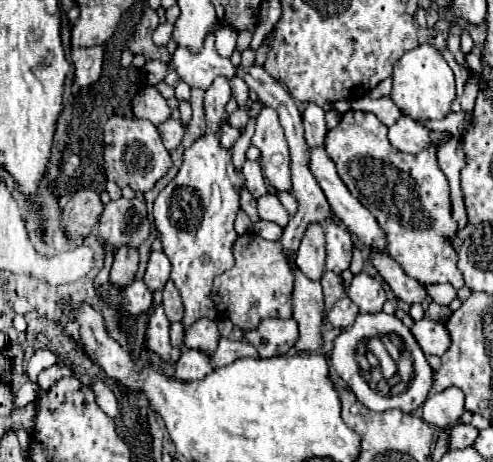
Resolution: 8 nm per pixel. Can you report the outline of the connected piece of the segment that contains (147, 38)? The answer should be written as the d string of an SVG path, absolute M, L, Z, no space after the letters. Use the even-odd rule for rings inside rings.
M148 7L148 9L144 11L142 21L140 21L140 25L136 27L134 35L128 39L128 49L130 49L132 53L142 53L146 59L152 59L152 61L158 59L158 61L168 63L168 61L170 61L170 55L168 55L166 47L158 47L158 45L154 45L154 41L152 41L152 33L154 33L154 29L156 29L158 25L160 25L160 21L158 21L156 11Z

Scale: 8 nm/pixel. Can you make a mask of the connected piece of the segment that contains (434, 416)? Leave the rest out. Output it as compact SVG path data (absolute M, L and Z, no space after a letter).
M448 387L434 393L424 403L424 421L438 429L454 427L464 413L464 393L458 387Z

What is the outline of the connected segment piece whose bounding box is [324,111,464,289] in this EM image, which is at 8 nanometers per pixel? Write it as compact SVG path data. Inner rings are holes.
M348 111L342 115L338 127L328 131L324 147L328 157L336 163L338 175L344 181L344 185L376 217L378 225L386 235L388 253L396 259L396 263L404 269L404 273L420 281L422 285L450 283L454 289L460 289L464 281L462 281L462 273L456 267L456 251L452 247L452 241L456 239L458 233L458 225L452 219L448 179L436 163L436 147L430 145L430 149L424 149L418 155L408 155L396 151L390 145L386 131L388 129L372 113Z

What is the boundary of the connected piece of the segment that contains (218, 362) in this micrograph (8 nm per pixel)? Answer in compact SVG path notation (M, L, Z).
M222 337L218 343L218 349L212 355L212 361L214 361L214 367L222 367L242 357L258 357L258 351L248 341L234 341L234 339Z

